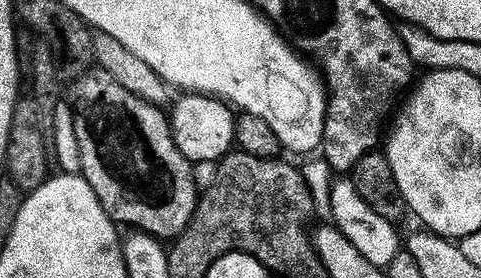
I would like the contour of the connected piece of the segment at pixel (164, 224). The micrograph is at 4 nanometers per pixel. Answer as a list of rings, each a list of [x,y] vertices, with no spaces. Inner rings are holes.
[[[88,70],[71,85],[69,103],[75,116],[77,146],[81,150],[79,172],[85,182],[89,182],[93,194],[97,194],[105,214],[109,214],[116,225],[128,224],[128,229],[145,232],[163,242],[180,236],[201,192],[195,187],[192,161],[187,160],[185,154],[177,150],[177,142],[173,142],[168,115],[158,105],[146,104],[137,94],[125,90],[117,78],[102,70]]]

